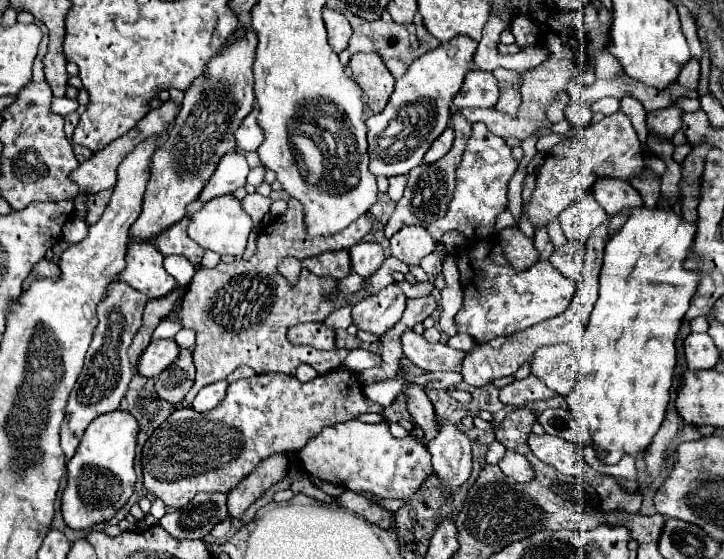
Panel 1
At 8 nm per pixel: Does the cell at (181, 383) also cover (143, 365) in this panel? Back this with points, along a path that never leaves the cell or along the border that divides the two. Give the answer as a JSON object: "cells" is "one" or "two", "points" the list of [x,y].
{"cells":"two","points":[[155,379],[164,370],[166,370],[166,368],[168,368],[168,366],[170,366],[172,362],[175,362],[178,359],[181,349]]}

